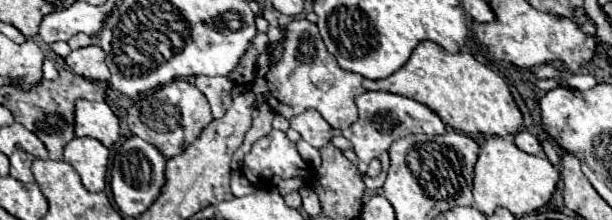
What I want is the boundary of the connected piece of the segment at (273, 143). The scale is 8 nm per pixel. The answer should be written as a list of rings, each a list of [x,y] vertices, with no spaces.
[[[272,130],[268,136],[254,142],[252,150],[244,156],[242,172],[256,188],[274,186],[294,176],[302,176],[308,184],[312,182],[310,166],[300,158],[294,142],[280,130]]]

